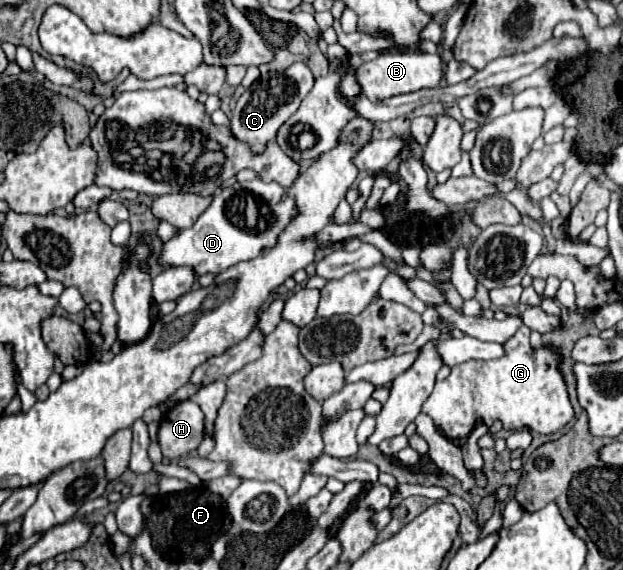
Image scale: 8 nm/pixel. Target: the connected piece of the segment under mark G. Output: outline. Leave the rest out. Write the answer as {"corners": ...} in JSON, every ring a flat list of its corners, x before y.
{"corners":[[521,326,503,348,505,356,497,360,469,360,453,368,445,380,435,384,435,390,423,402,421,412,431,416,447,438,467,438,479,420,487,426,501,420,505,430,527,428,539,434,553,434,573,418,567,384,559,370,561,354,549,346,533,350,529,346,529,328,525,326]]}

